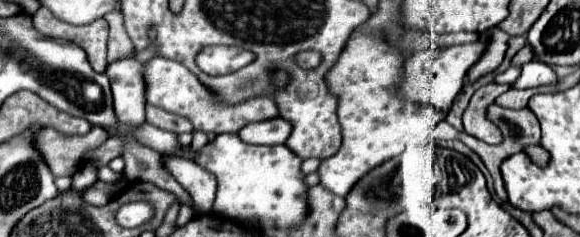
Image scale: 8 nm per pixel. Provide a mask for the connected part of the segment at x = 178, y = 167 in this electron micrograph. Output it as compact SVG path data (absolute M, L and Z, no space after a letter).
M161 156L161 164L191 194L197 210L211 210L215 196L215 180L211 172L205 172L191 160L171 160L171 156Z

